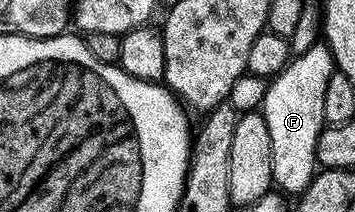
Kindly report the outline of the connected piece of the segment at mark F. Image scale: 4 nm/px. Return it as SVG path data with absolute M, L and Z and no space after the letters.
M318 43L308 46L299 57L291 56L281 73L267 84L260 112L264 123L268 123L270 176L273 184L286 193L301 194L314 179L314 147L326 125L324 95L335 71L332 51L325 43Z

